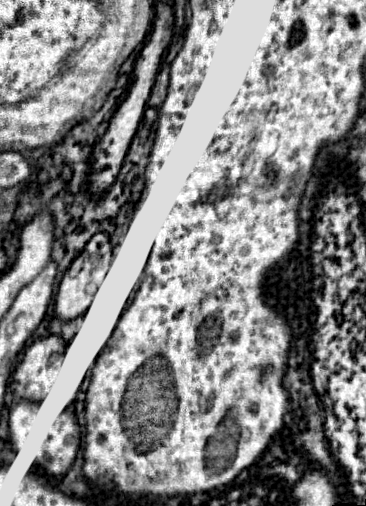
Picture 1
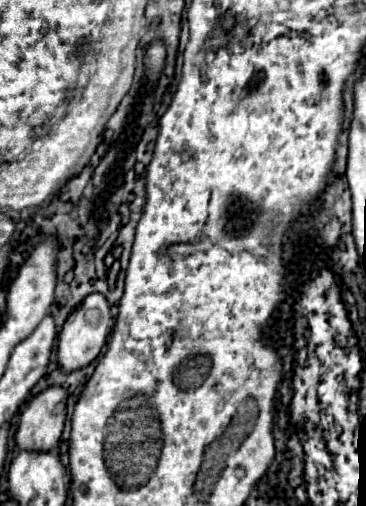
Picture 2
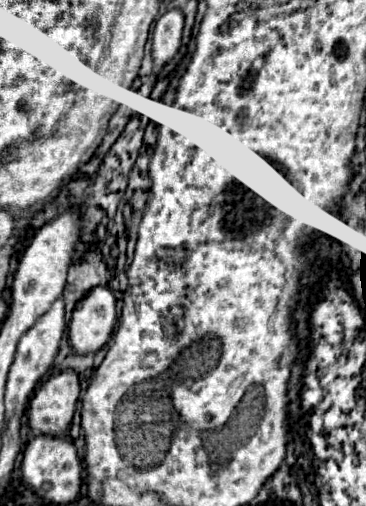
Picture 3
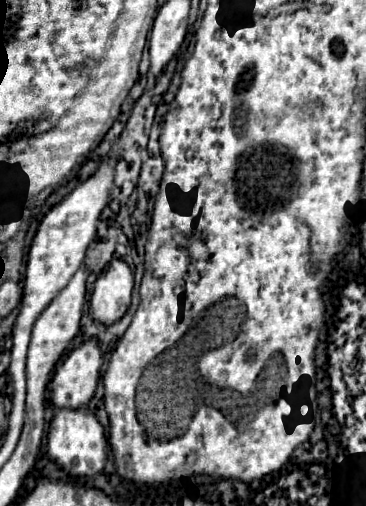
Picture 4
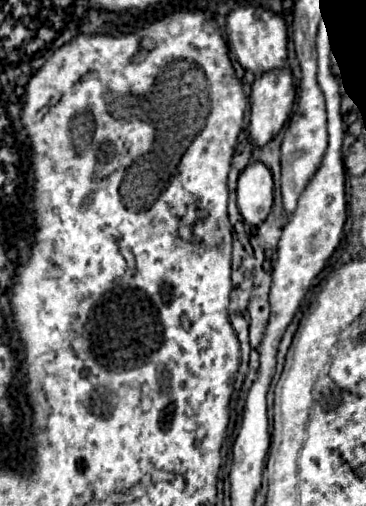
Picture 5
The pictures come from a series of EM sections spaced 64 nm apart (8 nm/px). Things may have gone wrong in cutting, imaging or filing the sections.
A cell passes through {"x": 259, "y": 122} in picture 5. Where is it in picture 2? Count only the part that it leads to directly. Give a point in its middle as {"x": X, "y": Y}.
{"x": 43, "y": 419}

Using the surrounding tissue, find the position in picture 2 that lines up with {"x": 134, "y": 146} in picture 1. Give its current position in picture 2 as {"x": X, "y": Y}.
{"x": 126, "y": 203}

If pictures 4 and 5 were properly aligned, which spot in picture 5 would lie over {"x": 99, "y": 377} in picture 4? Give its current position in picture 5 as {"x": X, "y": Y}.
{"x": 250, "y": 99}

